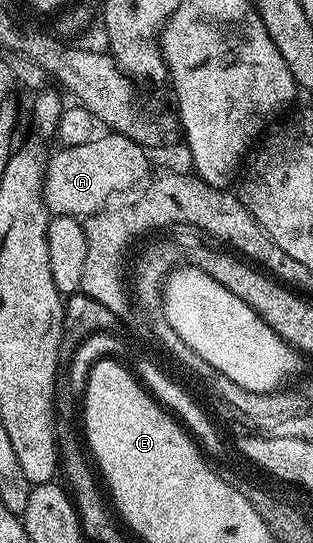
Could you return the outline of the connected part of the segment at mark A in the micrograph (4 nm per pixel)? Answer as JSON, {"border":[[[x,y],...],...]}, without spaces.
{"border":[[[125,134],[105,135],[91,138],[86,144],[57,149],[57,154],[55,151],[49,157],[44,173],[44,203],[53,215],[68,214],[79,219],[91,216],[103,211],[115,194],[124,194],[149,177],[149,151],[145,147]]]}

